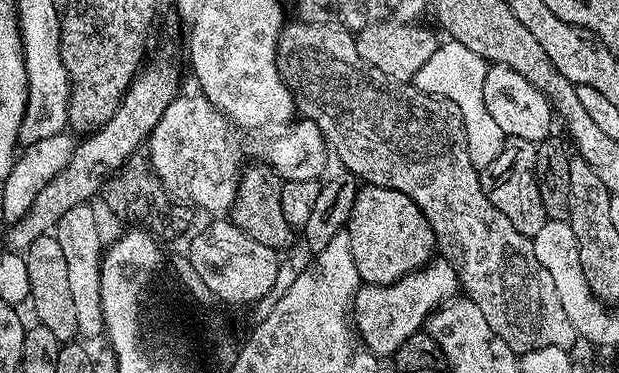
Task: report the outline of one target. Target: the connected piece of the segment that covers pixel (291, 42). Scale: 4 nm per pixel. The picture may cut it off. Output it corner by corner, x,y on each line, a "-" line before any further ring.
310,22
296,23
290,23
282,31
281,38
277,42
281,75
285,77
286,84
290,85
295,93
295,104
300,115
306,120
313,120
319,126
322,134
325,135
325,139
331,145
336,159
337,156
341,159
340,167
344,171
353,173
365,184
383,186
391,190
399,190
399,194
407,194
407,198
411,198
415,202
415,206
419,206
419,210
423,210
423,214
427,218
427,222
432,226
433,233
437,239
437,252
448,260
457,271
457,279
464,295
473,300
475,306
479,306
479,310
483,310
483,318
487,318
487,323
490,324
491,330
495,330
495,334
499,338
503,338
503,342
507,342
507,346
511,346
513,352
524,354
531,350
543,350
543,346
559,346
566,350
572,349
572,344
578,343
579,340
577,331
575,326
571,326
571,321
569,321
566,312
563,310
563,302
559,302
559,290
555,290
555,282
551,282
551,274
547,274
547,270
543,270
543,262
539,262
539,258
535,258
532,239
519,234
519,230
515,230
515,226
511,226
510,220
507,219
507,214
499,214
499,210
495,210
495,206
489,201
485,191
481,189
479,169
471,162
471,158
467,154
467,130
463,126
459,106
455,106
455,102
451,102
442,96
430,96
428,92
409,82
385,82
382,88
377,84
373,84
373,79
378,79
379,73
377,69
366,64
365,59
357,49
354,33
345,28
344,25
332,22
320,24

